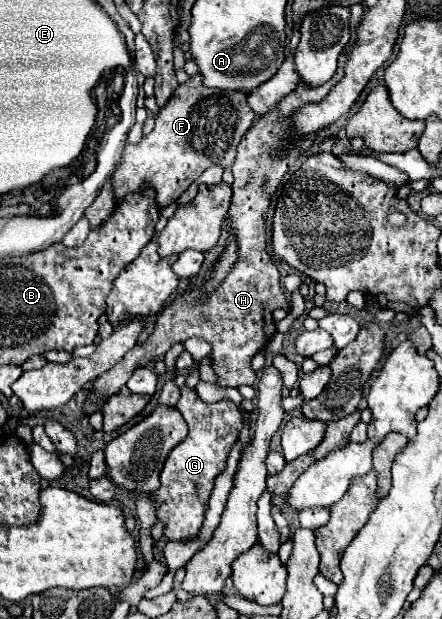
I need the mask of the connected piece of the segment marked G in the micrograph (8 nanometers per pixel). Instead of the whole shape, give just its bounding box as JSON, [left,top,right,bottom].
[147,386,243,540]

